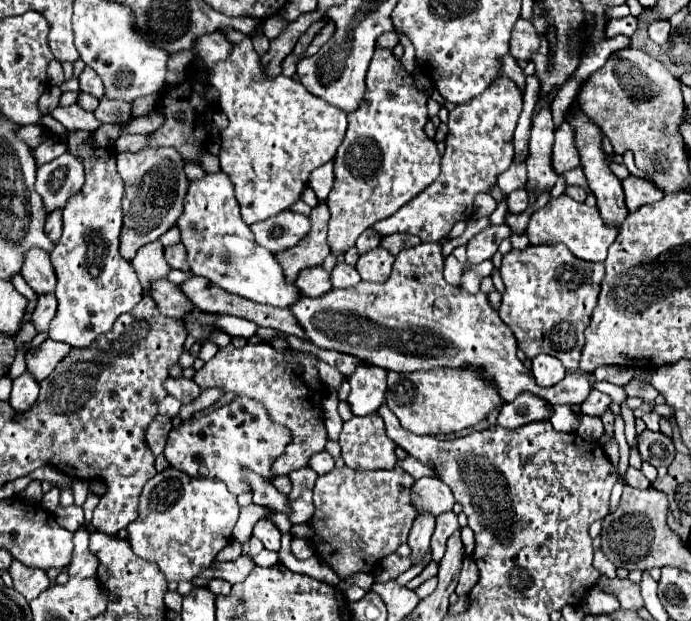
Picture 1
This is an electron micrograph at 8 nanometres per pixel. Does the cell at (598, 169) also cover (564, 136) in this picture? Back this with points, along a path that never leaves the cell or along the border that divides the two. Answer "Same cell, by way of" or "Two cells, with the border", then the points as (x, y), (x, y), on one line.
Two cells, with the border (566, 120), (570, 123), (570, 126), (573, 126), (576, 129), (575, 137), (578, 149), (578, 156), (580, 156), (580, 166)

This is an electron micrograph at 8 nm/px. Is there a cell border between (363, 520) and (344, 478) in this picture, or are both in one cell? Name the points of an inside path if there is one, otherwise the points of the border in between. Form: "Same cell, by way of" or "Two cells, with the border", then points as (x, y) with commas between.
Same cell, by way of (347, 499)

